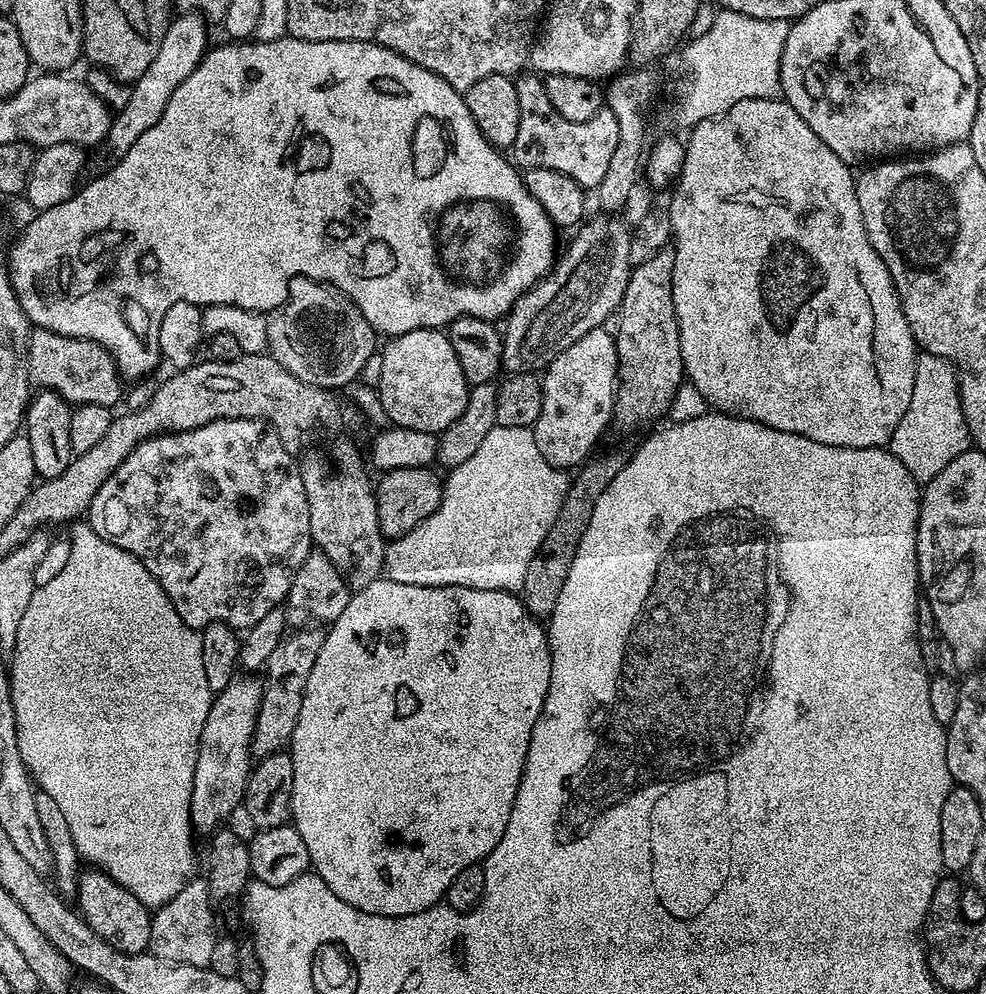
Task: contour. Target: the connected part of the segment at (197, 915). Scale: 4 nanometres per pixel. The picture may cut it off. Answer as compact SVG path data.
M193 878L188 881L170 902L152 912L150 926L150 942L148 952L171 964L208 967L210 954L214 954L214 946L218 939L216 933L216 916L212 913L214 903L208 896L208 881L204 878Z

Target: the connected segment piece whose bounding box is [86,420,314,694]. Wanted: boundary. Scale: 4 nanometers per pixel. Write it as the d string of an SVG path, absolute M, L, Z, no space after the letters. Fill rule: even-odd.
M215 420L194 430L165 432L163 436L152 436L149 440L142 441L124 459L122 466L118 466L118 470L114 470L114 474L110 474L110 478L102 482L102 488L98 490L98 494L94 494L94 502L90 502L88 507L86 522L94 530L94 534L102 534L106 542L114 542L114 546L134 554L134 558L138 558L142 566L150 570L162 590L166 590L174 610L178 610L178 618L182 618L186 626L202 630L202 666L206 670L206 682L210 682L210 690L214 694L226 690L226 686L230 686L230 682L238 675L241 637L238 632L236 636L232 628L247 630L263 616L270 614L270 610L281 607L288 599L288 591L294 582L294 574L298 574L298 566L302 566L309 552L313 551L310 506L306 502L306 486L302 482L300 464L296 459L286 446L282 446L282 438L278 438L272 425L265 420Z

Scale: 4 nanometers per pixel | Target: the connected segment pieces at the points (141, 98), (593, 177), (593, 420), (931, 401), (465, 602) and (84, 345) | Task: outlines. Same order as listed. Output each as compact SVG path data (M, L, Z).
M195 12L177 15L169 23L162 38L162 46L158 46L158 54L154 54L154 62L150 62L142 78L138 78L131 85L130 102L126 102L126 106L119 108L112 117L108 137L102 145L102 151L109 156L109 161L121 160L126 150L130 150L130 146L134 146L134 142L138 142L138 138L142 138L142 134L150 130L150 126L154 126L158 118L162 118L162 110L166 110L170 94L174 94L174 90L178 90L178 86L186 82L186 78L194 72L198 62L202 62L205 52L210 47L207 27L209 28L209 25L204 17L196 15Z
M521 75L516 80L518 90L518 138L514 138L510 149L510 159L517 169L541 168L542 170L558 170L558 174L566 174L566 178L574 178L585 190L599 189L606 178L606 170L610 170L610 158L614 158L614 150L620 145L618 118L614 118L614 110L605 106L590 118L590 122L569 122L554 110L553 103L546 94L544 80L539 75Z
M604 326L590 330L590 334L582 334L574 346L566 346L566 350L562 350L562 354L558 354L558 358L543 369L542 383L542 414L538 414L538 422L534 426L538 450L542 450L546 462L555 468L575 469L593 455L592 447L599 442L604 427L613 423L612 404L616 401L615 335Z
M917 355L914 394L910 394L910 406L906 406L906 414L902 414L902 422L898 422L894 430L890 451L910 470L916 483L923 486L938 478L958 454L969 448L970 437L960 409L956 369L940 356Z
M377 578L377 580L375 580L375 581L374 581L374 582L370 582L370 583L369 583L369 584L368 584L368 585L367 585L367 586L366 586L366 587L365 587L365 588L357 588L357 589L355 589L355 591L353 591L353 592L352 592L352 593L351 593L351 595L349 595L349 597L348 597L348 601L347 601L347 602L346 602L346 610L342 610L342 614L338 614L338 618L337 618L337 619L336 619L336 620L333 620L333 621L332 621L332 623L331 623L331 625L330 625L330 627L329 627L329 628L328 628L328 629L327 629L327 631L325 631L325 633L324 633L324 641L323 641L323 642L322 642L322 650L318 650L318 658L317 658L317 660L316 660L316 661L315 661L315 662L314 662L314 670L310 670L310 678L309 678L309 680L308 680L308 681L306 681L306 694L302 694L302 711L301 711L301 712L300 712L300 713L298 713L298 726L294 726L294 734L293 734L293 735L292 735L292 743L291 743L291 745L290 745L290 755L291 755L291 757L292 757L292 761L293 761L293 762L294 762L294 790L293 790L293 791L292 791L292 818L291 818L291 821L290 821L290 823L291 823L291 825L292 825L292 827L294 827L294 828L296 828L296 829L297 829L297 830L298 830L298 834L302 834L302 842L306 842L306 854L310 854L310 868L311 868L311 871L312 871L312 872L313 872L313 873L315 873L315 875L318 875L318 876L320 876L320 877L321 877L321 878L322 878L322 882L326 882L326 886L330 886L330 890L334 890L334 894L338 894L338 898L342 898L342 902L350 902L350 906L354 906L354 907L355 907L355 908L357 908L357 909L358 909L358 910L362 910L362 911L363 911L363 912L365 912L365 913L366 913L366 914L378 914L378 915L379 915L379 916L405 916L405 915L406 915L406 914L418 914L418 913L419 913L419 912L421 912L421 911L422 911L422 910L426 910L426 909L427 909L427 908L432 908L432 907L433 907L433 906L435 906L435 904L439 904L439 903L441 903L441 901L443 901L443 900L444 900L444 899L445 899L445 897L447 897L447 894L448 894L448 887L449 887L449 886L450 886L450 882L454 882L454 878L458 878L458 873L459 873L459 872L460 872L460 871L461 871L461 870L466 870L466 866L470 866L470 865L471 865L471 864L480 864L480 863L481 863L481 862L483 862L483 861L485 861L485 860L487 860L487 858L488 858L488 856L489 856L489 854L491 854L491 853L492 853L492 851L493 851L493 850L494 850L494 846L498 846L498 842L499 842L499 841L500 841L500 840L503 840L503 839L504 839L504 831L505 831L505 830L506 830L506 822L510 822L510 810L514 810L514 798L515 798L515 797L516 797L516 787L518 787L518 786L519 786L519 785L520 785L520 783L521 783L521 782L522 782L522 774L523 774L523 773L524 773L524 767L525 767L525 766L526 766L526 754L527 754L527 753L528 753L528 751L529 751L529 750L530 750L530 734L531 734L531 733L532 733L532 731L533 731L533 730L534 730L534 722L538 722L538 714L542 714L542 706L543 706L543 705L544 705L544 703L545 703L545 702L546 702L546 690L550 690L550 670L551 670L551 669L552 669L552 667L551 667L551 666L550 666L550 650L549 650L549 649L548 649L548 634L547 634L547 631L546 631L546 628L545 628L545 625L544 625L544 624L543 624L543 623L541 623L541 621L540 621L540 620L539 620L539 619L537 619L537 617L534 617L534 616L532 616L532 615L530 615L530 613L528 613L528 611L527 611L527 610L526 610L526 606L525 606L525 605L524 605L524 602L523 602L523 599L521 599L521 597L520 597L520 596L519 596L519 595L516 595L516 594L513 594L513 593L511 593L511 592L499 592L499 591L498 591L498 590L474 590L474 589L473 589L473 588L463 588L463 587L462 587L462 586L406 586L406 582L394 582L394 581L393 581L393 580L389 580L389 579L387 579L387 578Z
M33 327L28 337L27 358L29 381L37 389L58 393L70 405L97 404L112 408L120 400L120 369L108 349L98 342Z

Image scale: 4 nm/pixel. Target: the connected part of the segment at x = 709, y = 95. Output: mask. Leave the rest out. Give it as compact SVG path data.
M723 10L715 14L717 16L713 18L712 25L701 36L693 35L682 48L685 76L684 85L680 88L680 101L676 104L676 124L684 128L683 130L695 128L698 122L706 118L714 118L730 110L730 106L738 102L770 100L781 95L780 63L782 62L782 46L786 46L789 21L750 18L750 14Z

